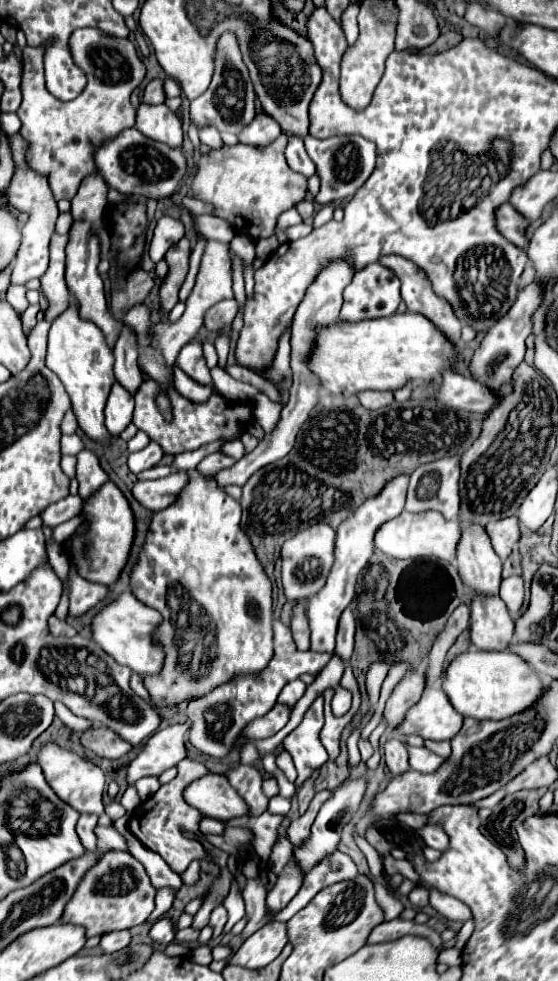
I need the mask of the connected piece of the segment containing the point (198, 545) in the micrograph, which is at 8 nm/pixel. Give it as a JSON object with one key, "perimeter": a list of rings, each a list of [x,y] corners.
{"perimeter":[[[201,473],[189,475],[191,481],[181,491],[177,503],[153,515],[141,559],[131,573],[133,595],[163,615],[155,639],[165,647],[165,671],[155,677],[145,677],[151,703],[157,707],[177,705],[185,697],[197,699],[217,687],[217,683],[233,679],[237,673],[261,671],[273,657],[271,581],[241,531],[241,507],[211,477]]]}

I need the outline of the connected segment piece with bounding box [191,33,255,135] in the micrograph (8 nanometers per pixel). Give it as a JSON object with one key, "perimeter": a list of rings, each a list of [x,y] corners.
{"perimeter":[[[227,33],[219,39],[217,67],[209,89],[205,91],[205,95],[191,101],[191,121],[195,123],[197,129],[215,127],[217,131],[239,135],[253,119],[255,119],[255,91],[249,81],[247,67],[241,59],[237,39],[233,33]]]}

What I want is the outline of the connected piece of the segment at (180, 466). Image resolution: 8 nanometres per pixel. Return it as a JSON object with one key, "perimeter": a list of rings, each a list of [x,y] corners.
{"perimeter":[[[221,441],[221,443],[209,443],[209,445],[201,447],[201,449],[195,449],[195,451],[179,453],[179,455],[175,455],[175,459],[173,459],[173,467],[175,467],[177,471],[193,471],[203,457],[207,457],[209,453],[219,451],[221,445],[223,445],[223,441]]]}

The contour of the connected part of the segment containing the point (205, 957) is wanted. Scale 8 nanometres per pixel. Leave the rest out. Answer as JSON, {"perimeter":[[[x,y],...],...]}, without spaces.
{"perimeter":[[[201,945],[201,947],[195,947],[191,951],[191,957],[195,959],[195,963],[201,963],[201,965],[209,965],[213,961],[211,957],[211,947],[209,945]]]}

